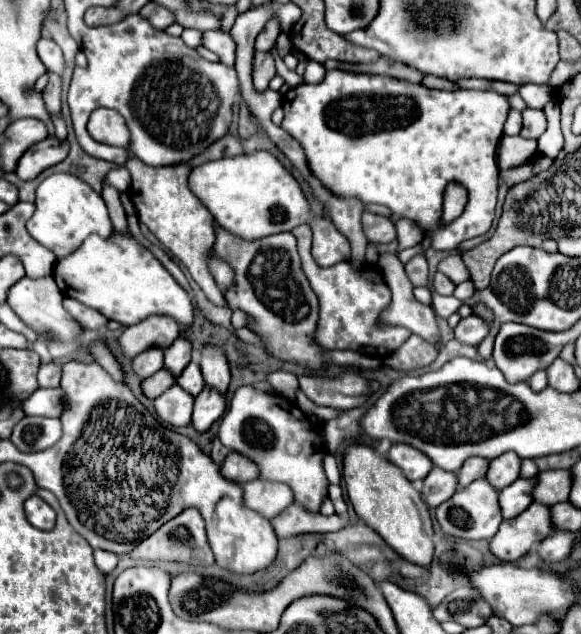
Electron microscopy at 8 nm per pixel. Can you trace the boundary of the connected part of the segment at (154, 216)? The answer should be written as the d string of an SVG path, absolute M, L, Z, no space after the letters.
M129 157L125 163L133 179L129 187L129 197L137 209L139 221L143 221L149 227L149 231L189 269L191 277L205 291L209 301L213 301L215 305L225 305L223 291L217 287L217 283L213 283L207 265L209 251L213 249L215 243L213 215L197 197L193 197L193 191L189 189L191 165L179 163L167 167L149 167L139 161L141 159Z

